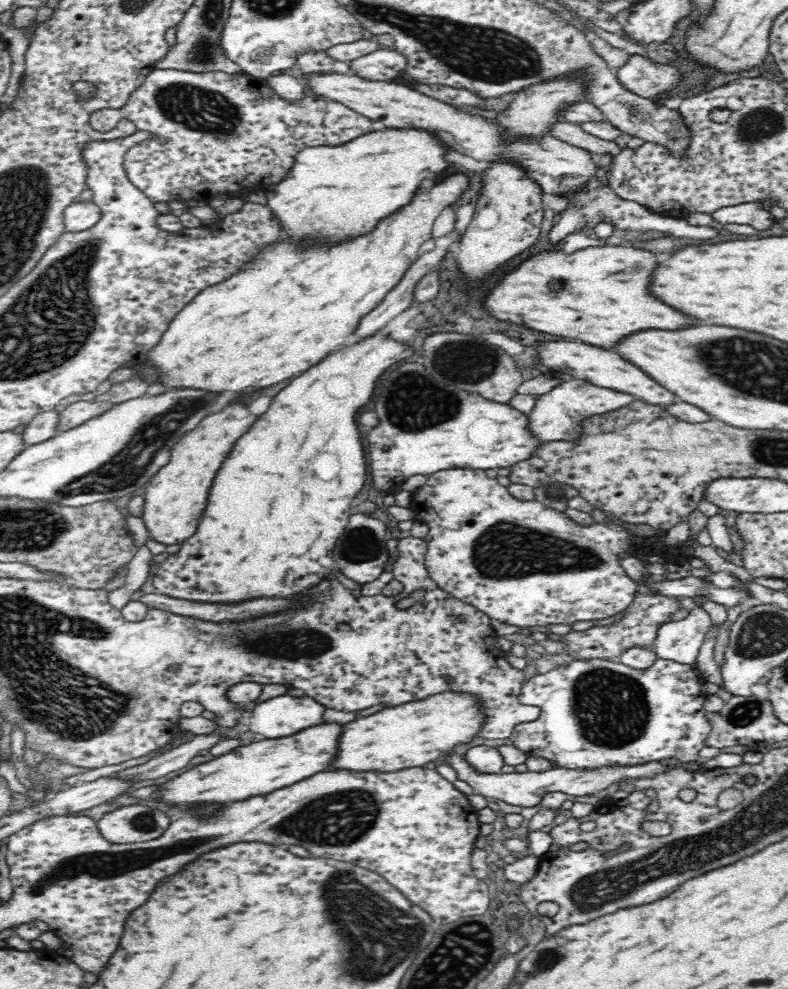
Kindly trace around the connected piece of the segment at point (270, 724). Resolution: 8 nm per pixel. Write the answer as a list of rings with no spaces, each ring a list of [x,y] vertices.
[[[276,696],[259,702],[246,713],[245,722],[250,732],[267,739],[292,736],[322,723],[326,707],[312,697]]]

